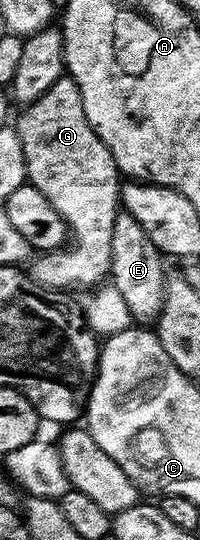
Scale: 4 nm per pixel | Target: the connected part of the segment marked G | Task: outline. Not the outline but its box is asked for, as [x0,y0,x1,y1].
[18,76,122,292]

